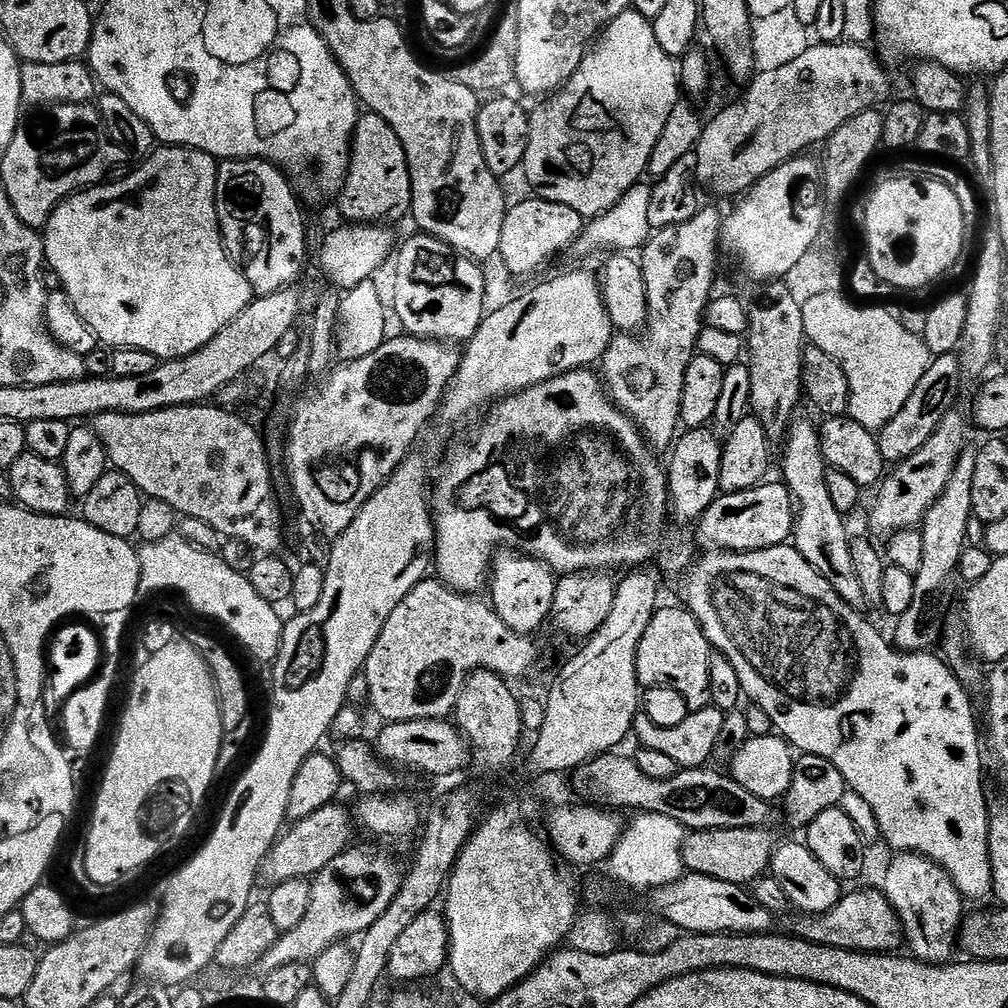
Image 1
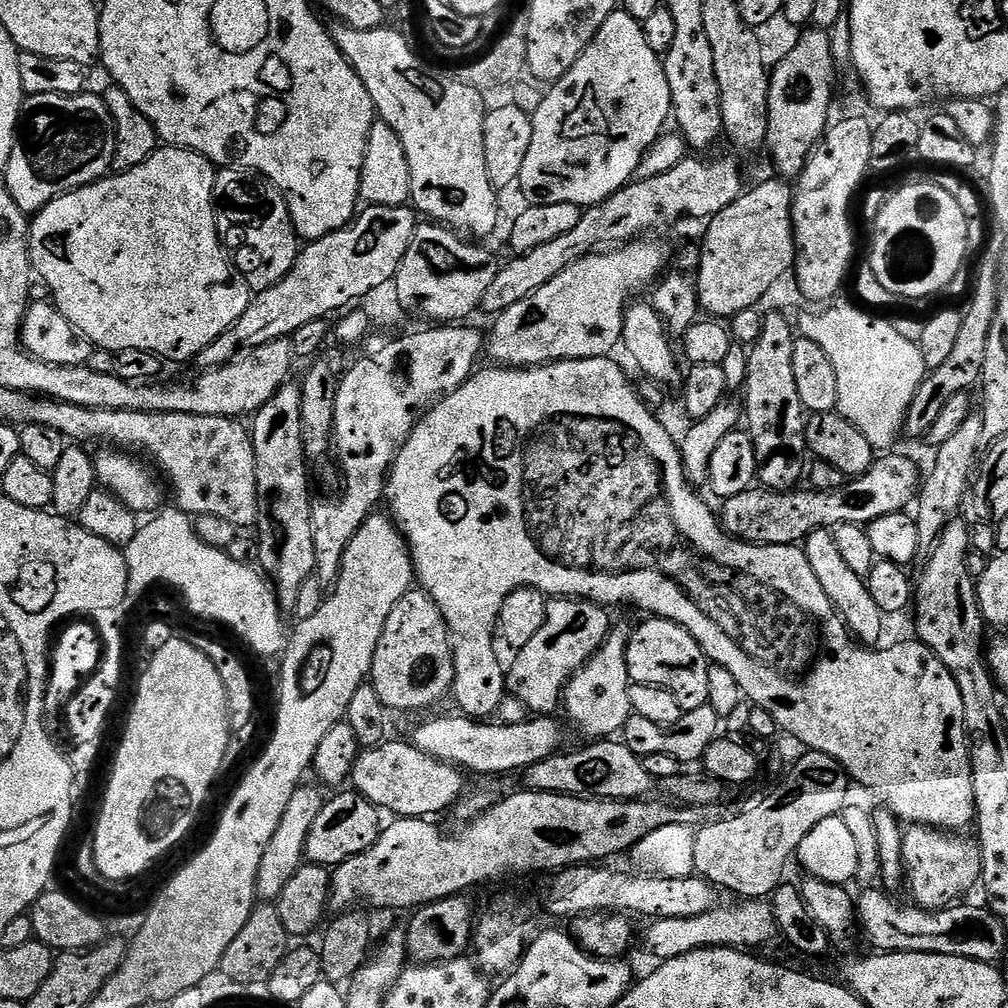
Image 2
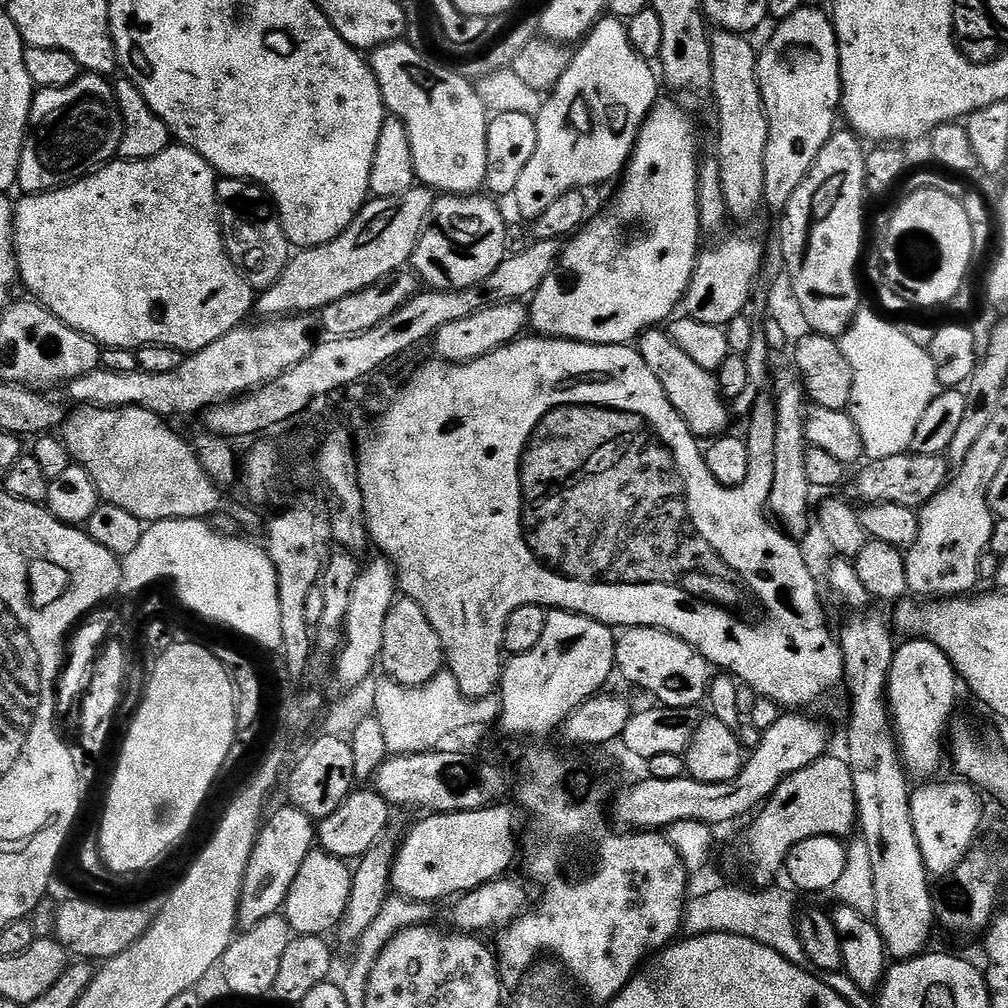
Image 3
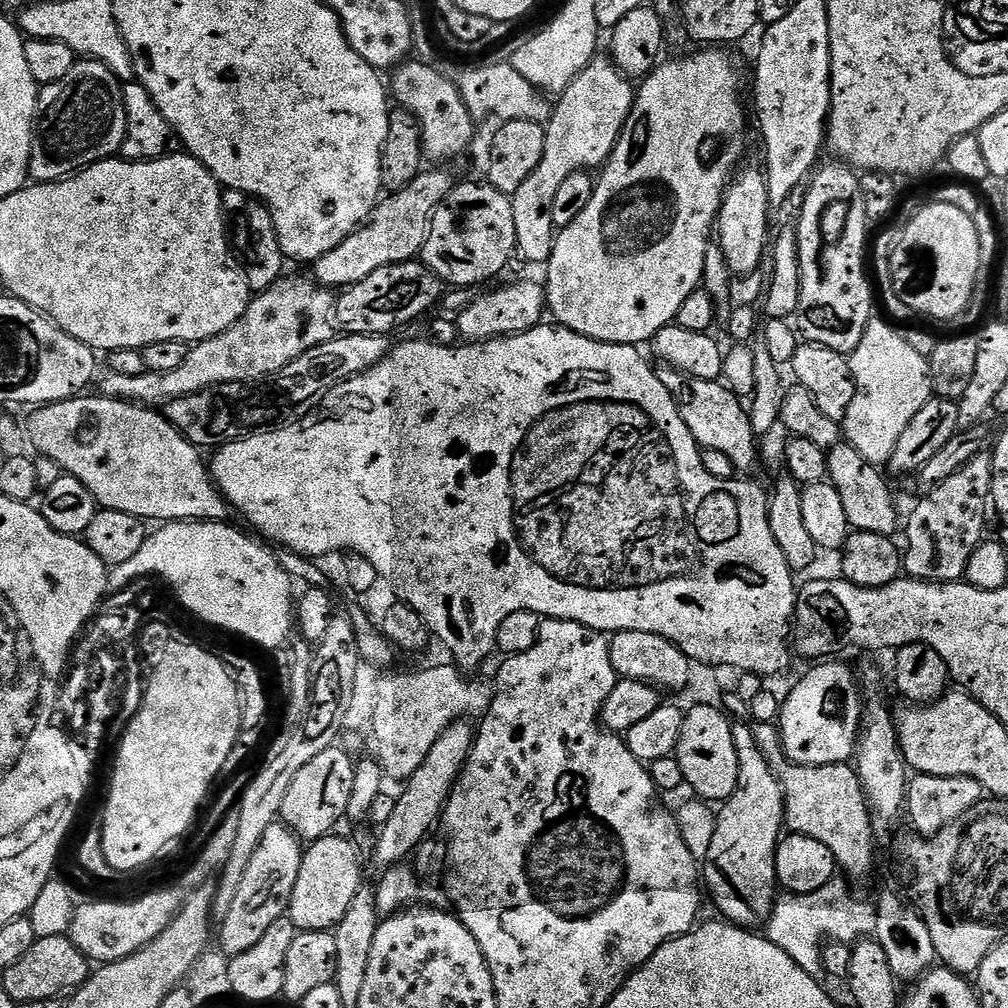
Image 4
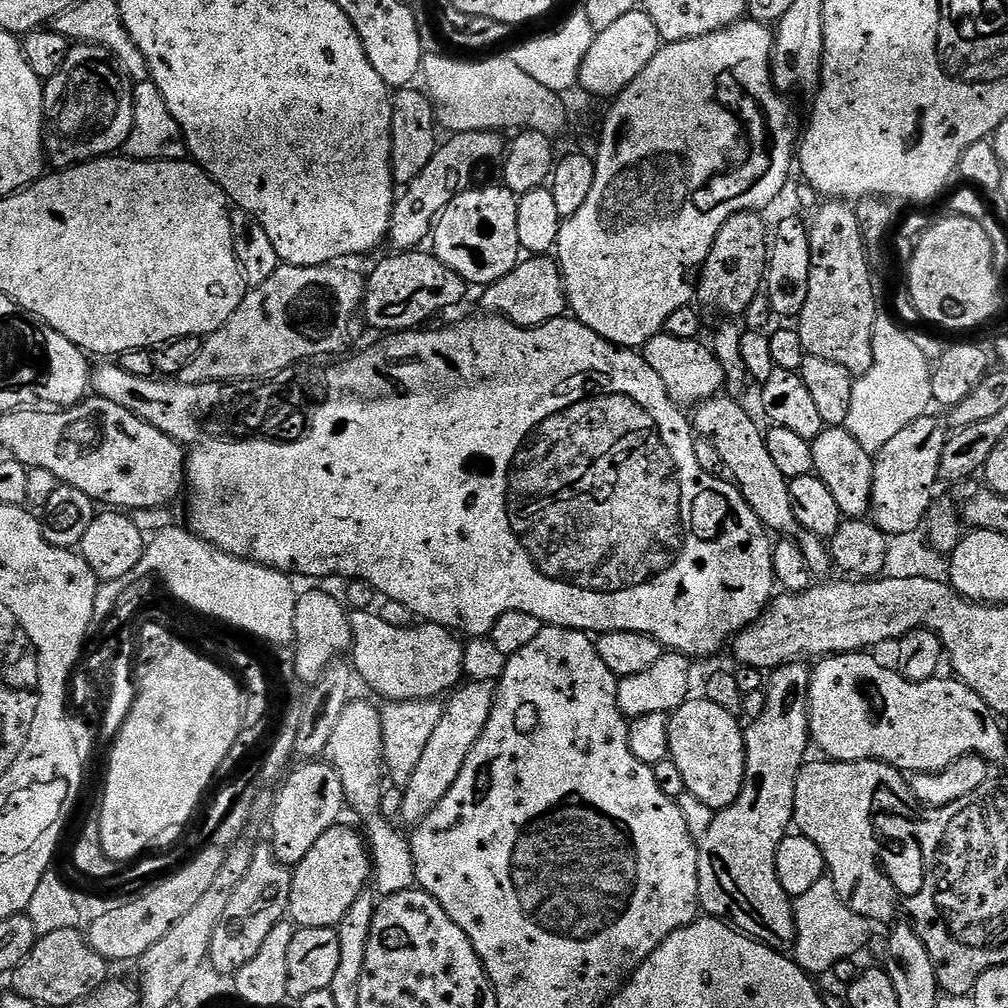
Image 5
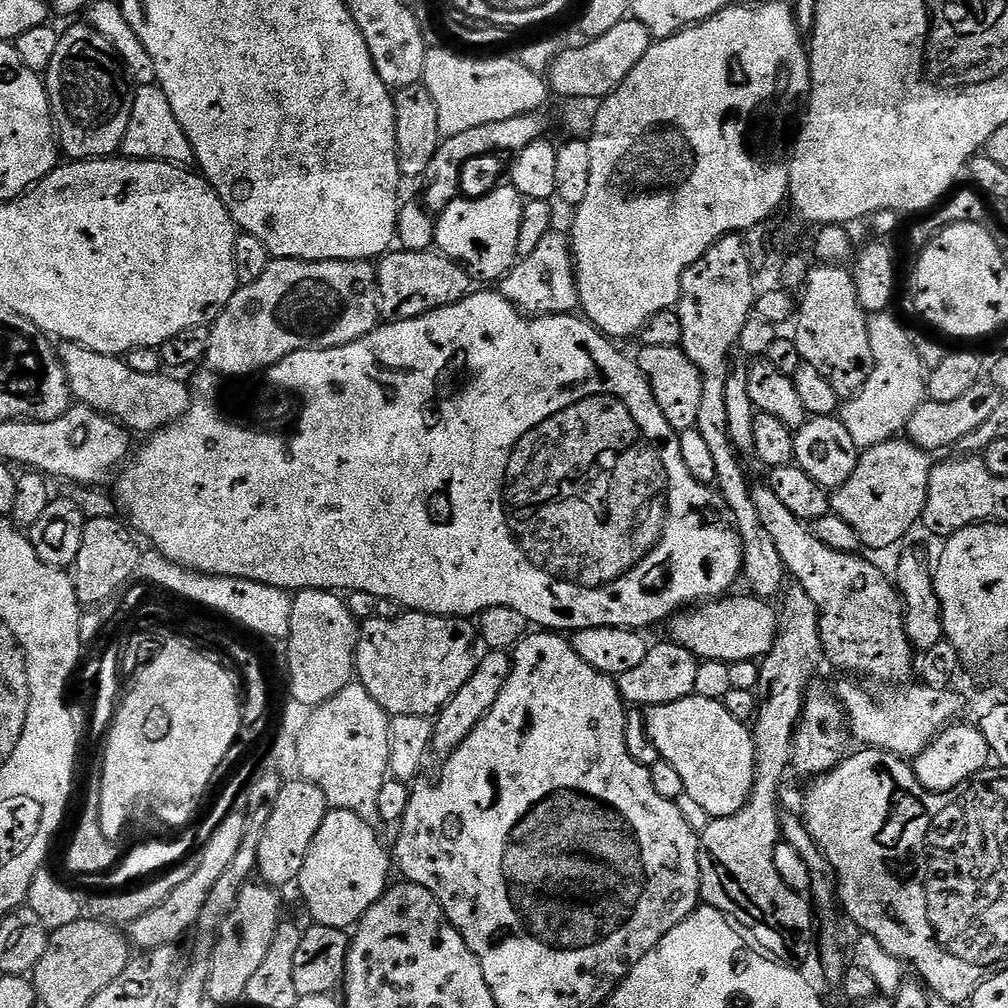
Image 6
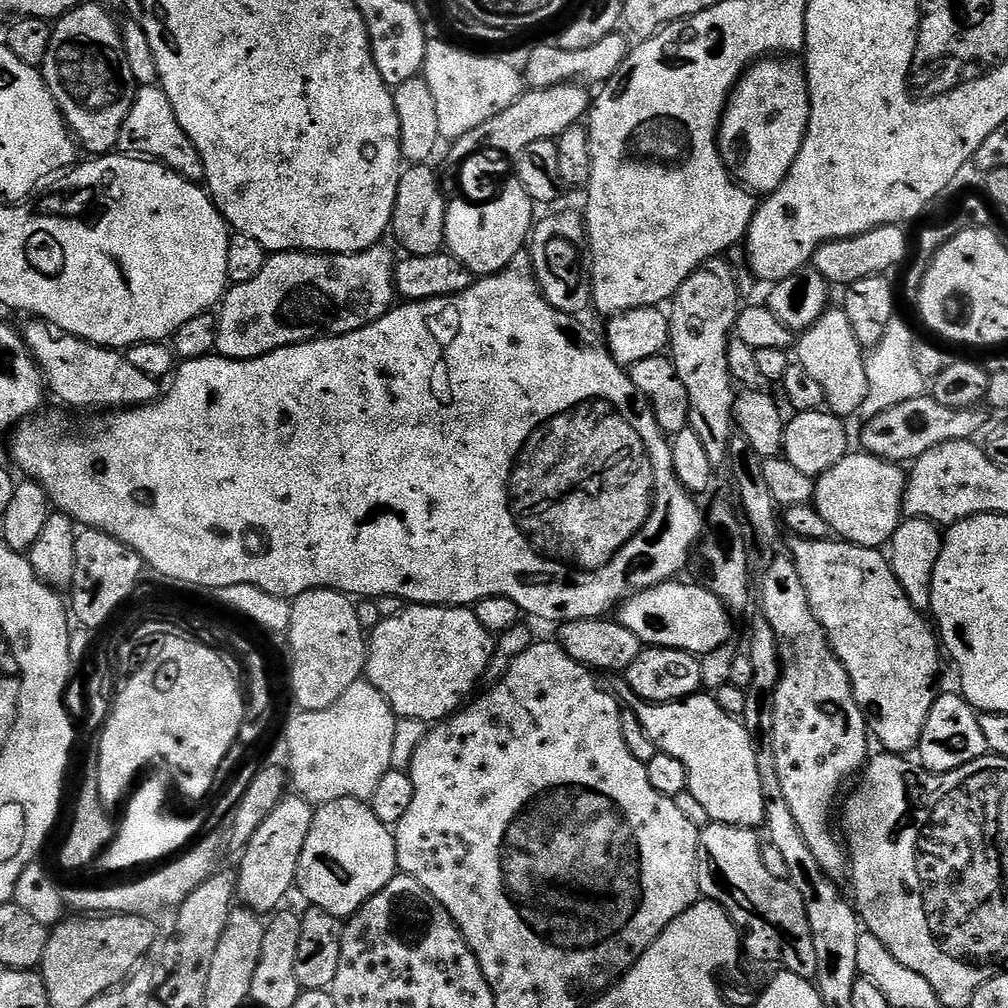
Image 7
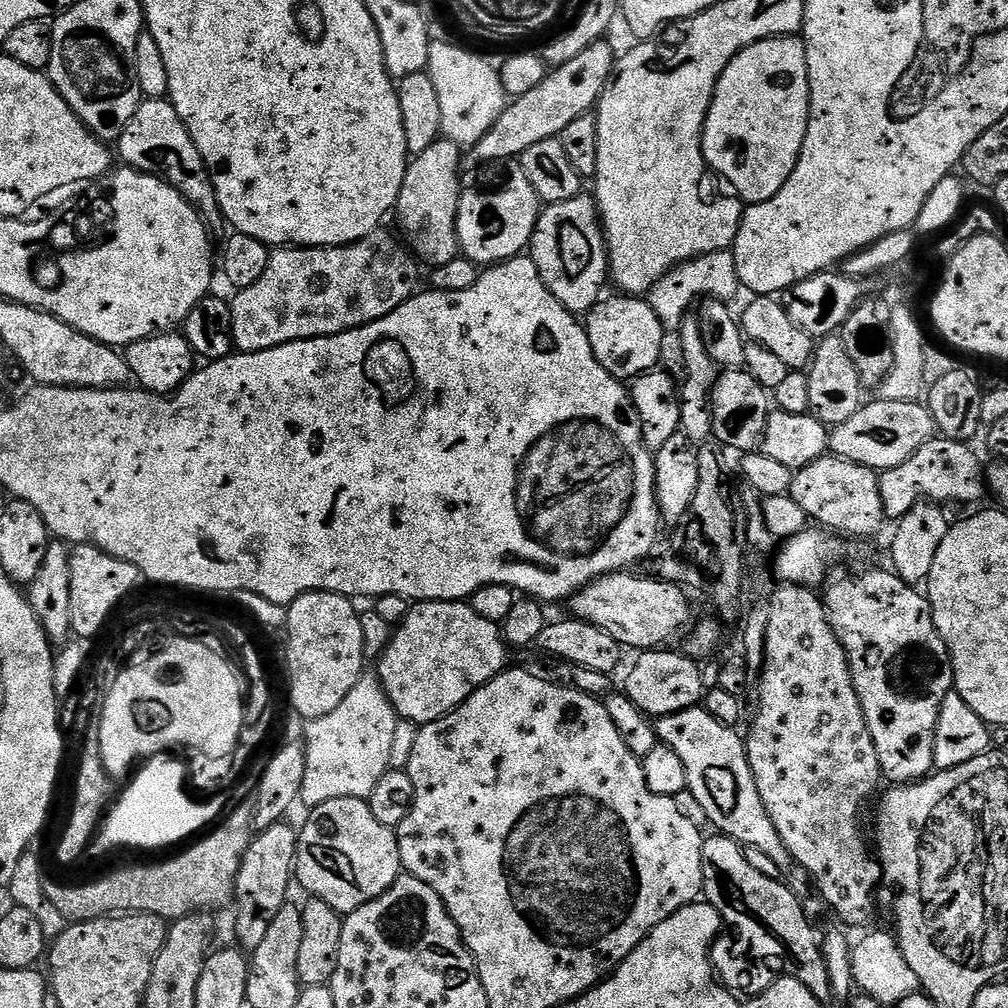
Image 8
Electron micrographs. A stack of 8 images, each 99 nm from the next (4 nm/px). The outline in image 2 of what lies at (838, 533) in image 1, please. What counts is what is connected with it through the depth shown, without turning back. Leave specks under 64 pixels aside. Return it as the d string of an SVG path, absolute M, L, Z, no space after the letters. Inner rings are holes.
M831 531L812 532L808 539L803 541L802 547L808 556L814 574L818 574L818 582L822 582L822 590L826 590L826 598L830 598L830 602L836 607L836 612L844 619L848 631L865 646L879 645L881 643L881 641L879 642L880 635L884 632L886 613L878 610L873 596L870 595L865 577L854 574L854 570L850 570L850 566L846 566L846 561L842 558Z

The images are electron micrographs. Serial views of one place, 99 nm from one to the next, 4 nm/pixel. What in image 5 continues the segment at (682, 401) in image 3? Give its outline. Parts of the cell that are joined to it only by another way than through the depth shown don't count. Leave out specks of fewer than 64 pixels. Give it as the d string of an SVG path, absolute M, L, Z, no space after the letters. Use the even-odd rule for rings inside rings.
M717 394L704 401L695 409L695 435L699 439L708 440L710 446L718 450L718 458L722 458L727 475L746 498L750 510L758 514L765 528L773 533L780 532L776 534L792 534L792 531L797 531L798 525L792 513L788 479L782 474L782 470L778 470L774 458L770 458L768 441L762 428L760 432L759 426L752 421L751 414L740 403L739 399L727 394Z

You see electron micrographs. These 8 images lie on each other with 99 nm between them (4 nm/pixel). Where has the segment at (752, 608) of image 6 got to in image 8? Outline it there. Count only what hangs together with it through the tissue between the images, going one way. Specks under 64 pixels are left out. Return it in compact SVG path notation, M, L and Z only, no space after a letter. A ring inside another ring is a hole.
M614 572L578 590L570 601L571 615L606 630L625 649L656 650L671 645L668 643L693 623L692 608L684 597L685 589L641 574L628 575L632 574Z

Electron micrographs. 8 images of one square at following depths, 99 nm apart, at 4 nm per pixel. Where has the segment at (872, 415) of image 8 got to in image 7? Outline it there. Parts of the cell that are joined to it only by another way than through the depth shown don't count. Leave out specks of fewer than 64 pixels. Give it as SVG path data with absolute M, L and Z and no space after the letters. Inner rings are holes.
M925 394L914 398L910 402L902 402L882 414L871 417L860 436L859 447L883 460L893 462L914 462L926 450L938 446L942 442L954 442L955 440L972 440L981 435L985 427L984 416L979 407L975 408L951 408L942 406L931 395Z

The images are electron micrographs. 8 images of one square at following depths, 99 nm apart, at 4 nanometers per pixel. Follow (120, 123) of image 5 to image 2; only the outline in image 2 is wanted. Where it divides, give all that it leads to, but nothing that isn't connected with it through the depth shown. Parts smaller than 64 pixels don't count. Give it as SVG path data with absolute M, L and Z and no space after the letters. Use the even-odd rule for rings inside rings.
M85 90L77 96L28 96L10 162L2 173L2 184L25 214L35 214L55 196L103 180L115 159L116 131L103 95L95 96L91 90Z

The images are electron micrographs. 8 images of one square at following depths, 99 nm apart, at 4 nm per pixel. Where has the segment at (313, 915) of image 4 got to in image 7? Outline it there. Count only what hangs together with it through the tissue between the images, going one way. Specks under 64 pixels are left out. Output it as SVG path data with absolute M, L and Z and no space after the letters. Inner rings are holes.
M338 798L319 805L313 811L310 834L306 834L306 846L302 846L302 858L298 858L295 883L298 892L300 888L311 907L326 910L337 918L350 918L397 874L396 837L389 825L378 822L371 803L354 798Z

